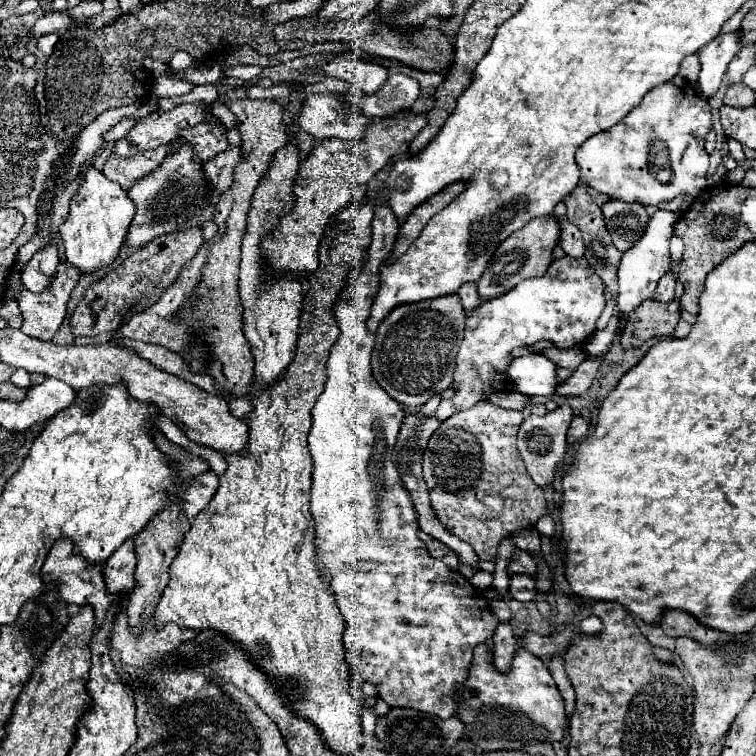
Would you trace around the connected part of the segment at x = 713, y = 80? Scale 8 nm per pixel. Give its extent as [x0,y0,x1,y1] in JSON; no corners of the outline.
[699,30,741,98]

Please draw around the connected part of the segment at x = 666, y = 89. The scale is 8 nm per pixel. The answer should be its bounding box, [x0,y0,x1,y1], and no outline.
[575,82,711,206]

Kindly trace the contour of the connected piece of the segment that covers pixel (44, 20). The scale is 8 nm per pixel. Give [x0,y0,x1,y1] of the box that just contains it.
[31,12,73,38]

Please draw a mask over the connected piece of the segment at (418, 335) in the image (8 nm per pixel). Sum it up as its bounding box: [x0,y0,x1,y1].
[371,294,465,412]

